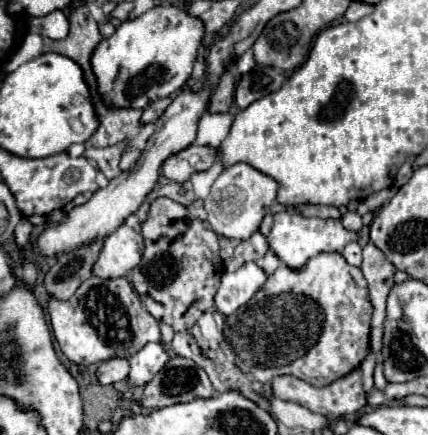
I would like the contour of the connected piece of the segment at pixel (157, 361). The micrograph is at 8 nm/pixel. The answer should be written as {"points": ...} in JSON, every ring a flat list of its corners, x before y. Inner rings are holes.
{"points":[[146,344,136,356,130,358,130,374,126,378,128,388,146,386,168,362,168,354,162,344]]}

